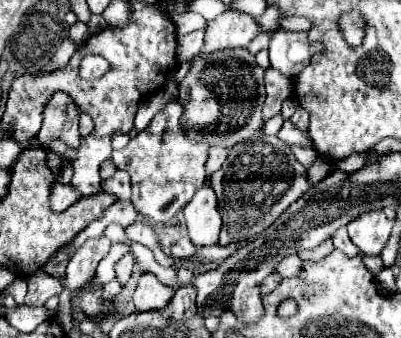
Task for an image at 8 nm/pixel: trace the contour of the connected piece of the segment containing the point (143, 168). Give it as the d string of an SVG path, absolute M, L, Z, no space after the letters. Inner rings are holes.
M167 103L165 111L153 117L149 127L137 133L121 151L113 151L111 159L117 169L123 169L131 175L131 187L135 193L135 209L149 217L153 223L167 223L177 211L181 211L195 191L205 185L205 159L209 145L187 141L181 133L181 103ZM169 199L173 207L173 215L169 209Z

